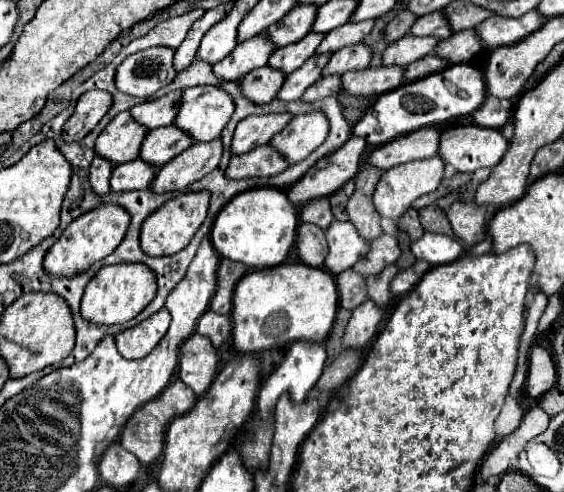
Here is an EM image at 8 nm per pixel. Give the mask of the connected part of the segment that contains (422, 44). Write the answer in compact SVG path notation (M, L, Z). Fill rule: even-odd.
M405 36L403 40L397 40L395 44L389 44L383 52L383 66L403 66L407 68L411 62L433 54L433 48L437 44L437 38L411 38Z

